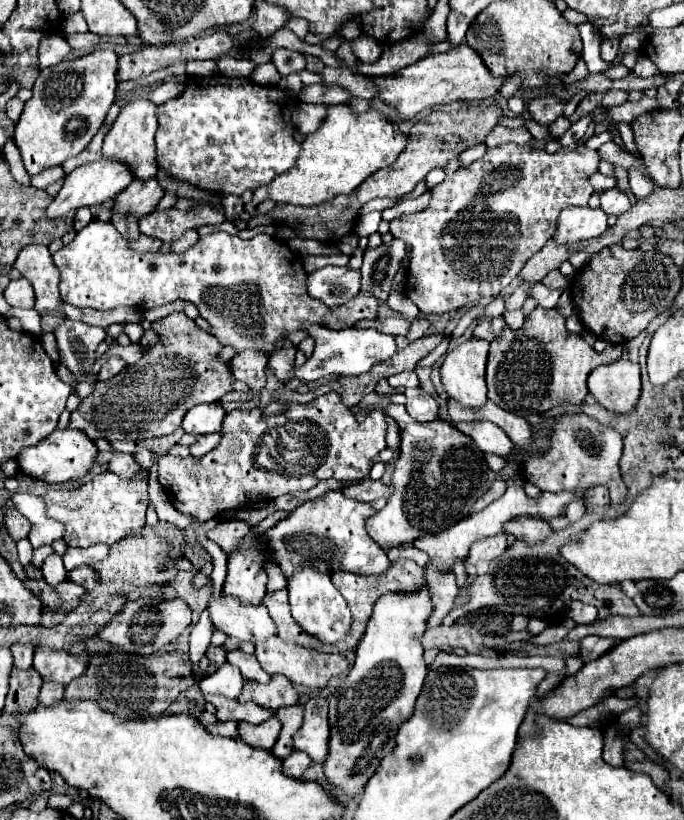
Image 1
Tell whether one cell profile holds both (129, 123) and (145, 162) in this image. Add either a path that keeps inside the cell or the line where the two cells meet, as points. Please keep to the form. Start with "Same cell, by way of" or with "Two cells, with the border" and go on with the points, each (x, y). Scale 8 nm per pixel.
Same cell, by way of (138, 143)

